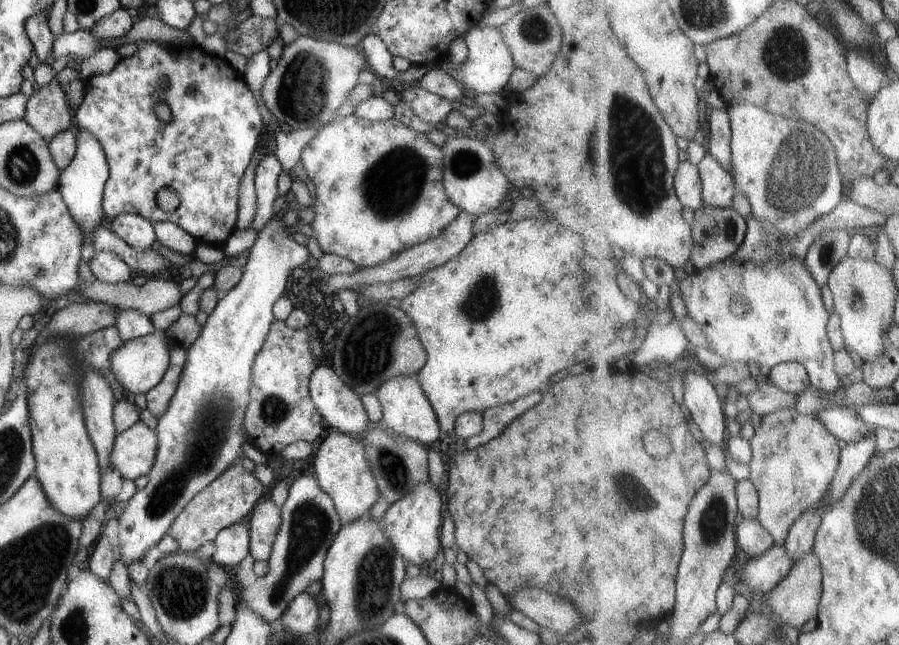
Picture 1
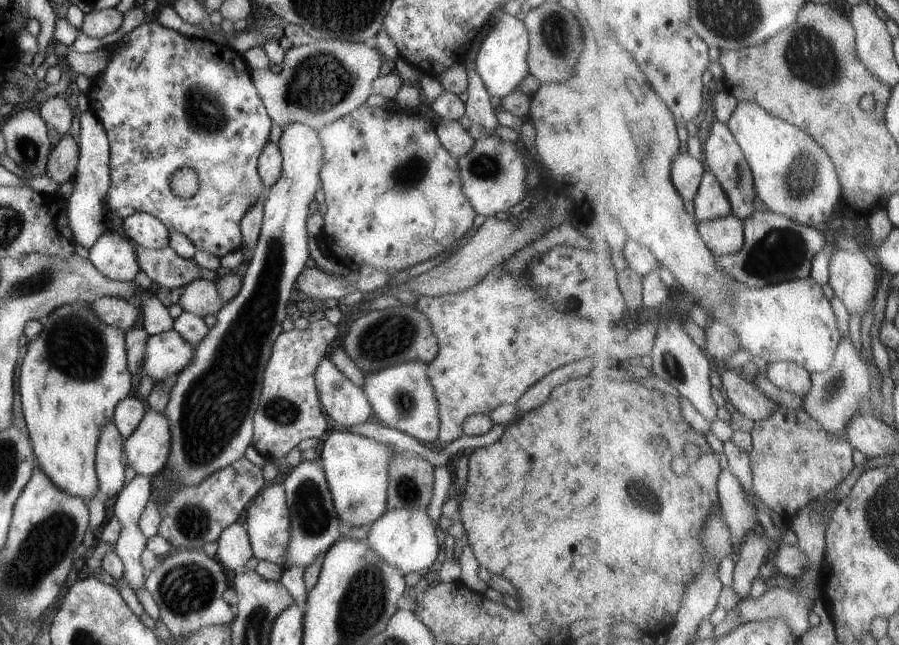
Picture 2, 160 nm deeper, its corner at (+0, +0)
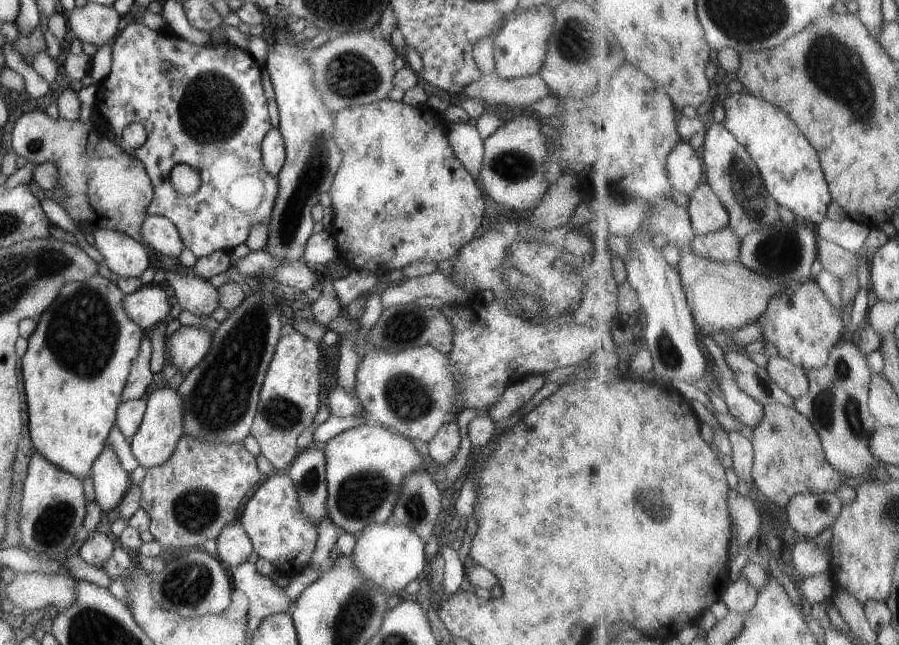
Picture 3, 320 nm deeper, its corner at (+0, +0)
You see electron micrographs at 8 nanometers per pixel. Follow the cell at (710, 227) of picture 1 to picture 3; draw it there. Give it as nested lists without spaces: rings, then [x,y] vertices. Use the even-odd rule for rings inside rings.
[[[727,227],[716,233],[696,237],[694,249],[714,261],[737,262],[740,260],[741,242],[733,230]]]

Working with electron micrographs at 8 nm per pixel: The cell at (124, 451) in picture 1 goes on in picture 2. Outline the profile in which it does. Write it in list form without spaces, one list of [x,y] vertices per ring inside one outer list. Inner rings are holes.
[[[147,410],[135,430],[122,440],[122,451],[135,475],[160,472],[169,455],[169,428],[163,413]]]

